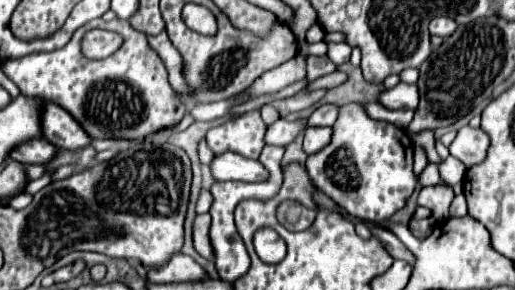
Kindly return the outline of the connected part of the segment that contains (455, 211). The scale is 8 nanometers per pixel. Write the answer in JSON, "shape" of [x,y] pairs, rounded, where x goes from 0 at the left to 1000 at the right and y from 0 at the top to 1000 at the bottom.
{"shape":[[[885,645],[885,679],[882,679],[878,707],[874,707],[874,748],[897,748],[897,741],[905,741],[905,734],[909,734],[909,721],[905,721],[901,666],[897,666],[893,645]]]}

